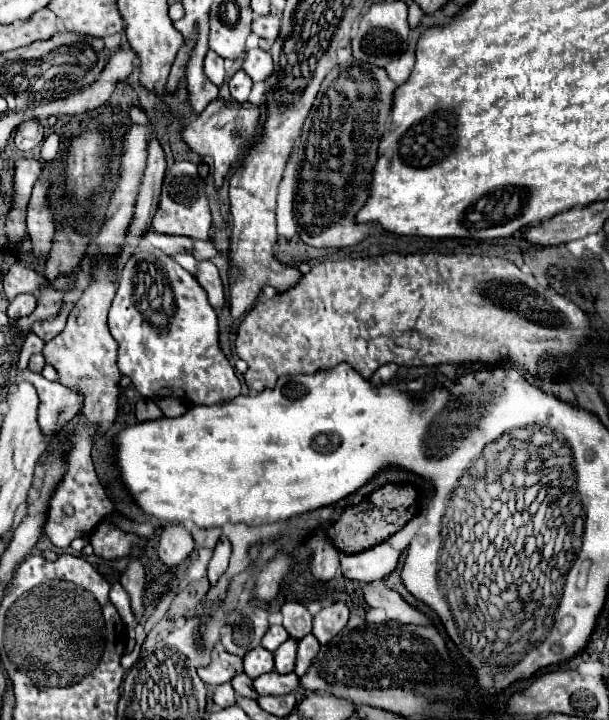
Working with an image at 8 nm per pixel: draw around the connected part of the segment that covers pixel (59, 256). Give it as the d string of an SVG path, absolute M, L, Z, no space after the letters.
M73 231L55 233L53 247L47 257L47 267L43 275L49 281L53 281L59 275L71 275L71 271L75 273L87 251L87 243L89 243L87 237L81 237Z

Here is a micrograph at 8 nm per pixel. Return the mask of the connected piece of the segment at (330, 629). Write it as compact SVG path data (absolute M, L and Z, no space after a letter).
M333 603L327 609L321 609L313 617L313 635L319 639L319 643L329 643L331 637L335 637L349 621L349 609L345 603Z

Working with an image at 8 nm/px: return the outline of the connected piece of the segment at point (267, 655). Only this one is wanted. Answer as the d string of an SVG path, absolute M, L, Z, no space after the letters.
M255 647L243 657L243 661L245 661L245 673L251 675L251 679L257 679L259 675L273 671L273 653L267 651L265 647Z

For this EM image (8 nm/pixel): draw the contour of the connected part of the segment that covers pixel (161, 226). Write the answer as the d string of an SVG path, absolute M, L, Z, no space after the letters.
M181 161L167 169L165 181L163 181L163 191L161 191L161 201L159 201L159 211L151 225L153 225L153 231L157 231L157 233L187 235L193 239L209 241L211 215L209 215L205 181L199 179L197 165L193 165L189 161Z

